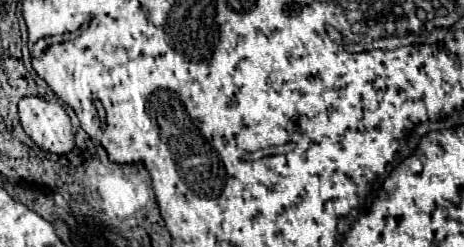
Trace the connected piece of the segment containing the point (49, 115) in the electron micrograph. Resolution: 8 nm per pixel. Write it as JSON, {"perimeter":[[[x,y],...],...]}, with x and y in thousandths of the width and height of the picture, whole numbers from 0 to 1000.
{"perimeter":[[[50,393],[41,409],[41,482],[54,538],[93,611],[136,628],[157,603],[162,547],[136,425],[88,393]]]}

